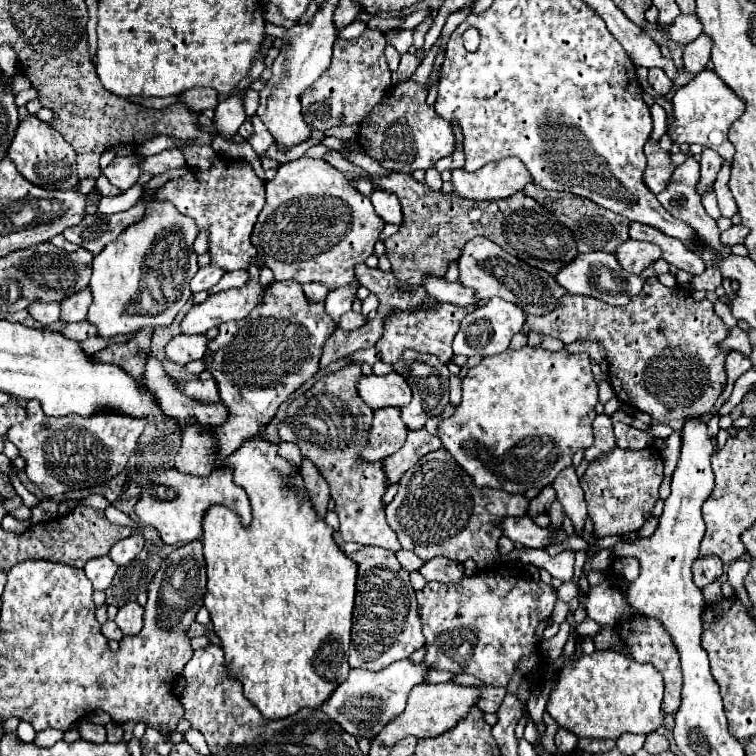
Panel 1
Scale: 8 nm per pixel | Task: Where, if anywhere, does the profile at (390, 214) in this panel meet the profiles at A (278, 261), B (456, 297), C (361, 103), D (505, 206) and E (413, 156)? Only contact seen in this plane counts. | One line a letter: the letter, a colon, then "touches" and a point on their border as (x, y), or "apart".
A: touches (375, 211)
B: apart
C: apart
D: touches (398, 201)
E: apart

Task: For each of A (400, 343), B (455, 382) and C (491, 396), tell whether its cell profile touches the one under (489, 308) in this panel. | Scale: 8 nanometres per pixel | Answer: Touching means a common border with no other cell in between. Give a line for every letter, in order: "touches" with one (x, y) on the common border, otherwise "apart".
A: touches (458, 329)
B: apart
C: touches (497, 353)

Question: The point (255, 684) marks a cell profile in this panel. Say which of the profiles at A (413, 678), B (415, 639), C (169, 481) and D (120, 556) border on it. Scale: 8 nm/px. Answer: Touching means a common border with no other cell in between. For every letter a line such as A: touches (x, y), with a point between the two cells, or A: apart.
A: touches (335, 689)
B: touches (355, 586)
C: touches (227, 505)
D: apart

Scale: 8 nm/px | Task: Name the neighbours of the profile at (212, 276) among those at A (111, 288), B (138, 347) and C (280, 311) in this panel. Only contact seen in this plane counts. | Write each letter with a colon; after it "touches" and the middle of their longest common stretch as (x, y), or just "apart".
A: touches (190, 281)
B: apart
C: apart

